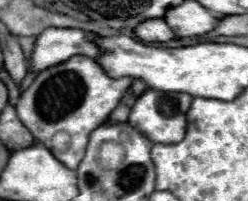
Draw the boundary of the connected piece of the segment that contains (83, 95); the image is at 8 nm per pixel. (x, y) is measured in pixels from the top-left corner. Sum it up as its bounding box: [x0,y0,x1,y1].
[16,56,130,170]

